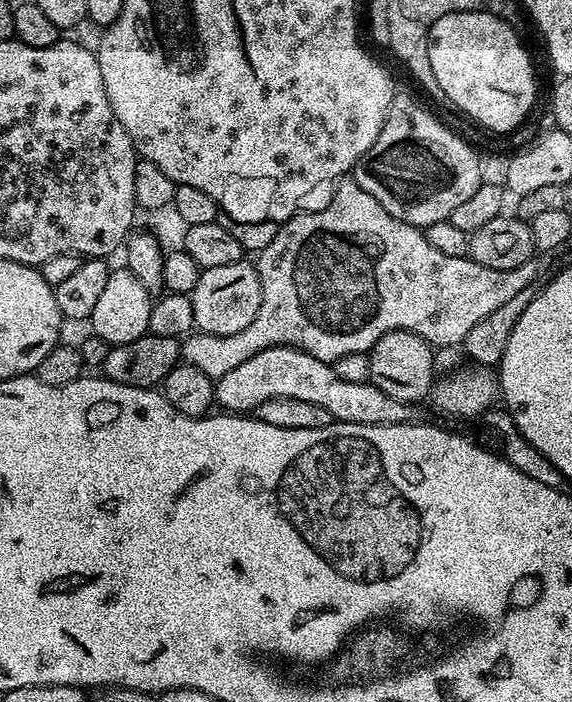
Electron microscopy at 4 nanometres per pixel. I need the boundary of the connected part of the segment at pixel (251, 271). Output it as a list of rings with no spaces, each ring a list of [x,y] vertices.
[[[242,258],[238,262],[230,262],[230,266],[203,269],[198,278],[198,286],[194,286],[190,295],[196,328],[206,334],[229,336],[238,334],[238,330],[246,330],[246,326],[254,322],[262,302],[262,286],[255,263],[248,261],[247,264],[247,259]]]

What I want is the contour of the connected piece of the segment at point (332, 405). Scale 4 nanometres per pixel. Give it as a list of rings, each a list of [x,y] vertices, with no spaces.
[[[267,348],[254,358],[246,358],[239,366],[234,366],[230,374],[222,374],[215,381],[216,398],[215,403],[220,404],[225,413],[228,414],[252,414],[255,413],[262,402],[274,398],[298,398],[298,402],[310,402],[314,406],[322,406],[332,415],[333,421],[341,424],[407,424],[417,419],[416,412],[411,403],[399,400],[393,396],[386,395],[383,390],[371,382],[346,382],[346,378],[338,378],[335,367],[327,360],[319,360],[310,354],[306,354],[301,348]]]

